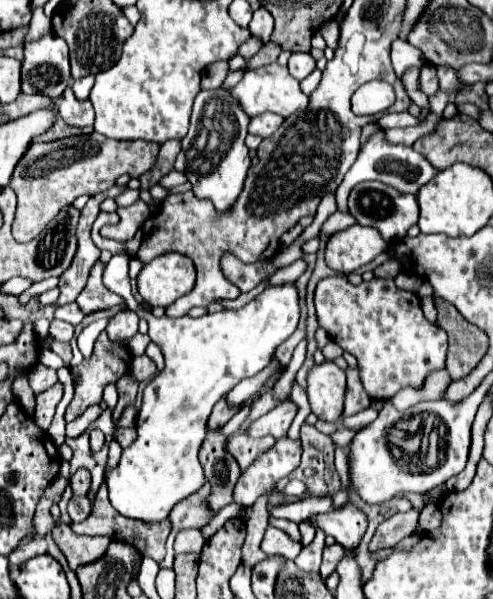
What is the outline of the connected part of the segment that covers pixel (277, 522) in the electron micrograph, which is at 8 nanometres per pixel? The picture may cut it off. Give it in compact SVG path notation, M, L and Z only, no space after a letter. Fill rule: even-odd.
M271 517L269 523L275 525L275 527L279 527L281 531L285 531L293 541L301 541L301 533L299 533L299 529L297 529L297 523L285 521L285 519L275 519L275 517Z

